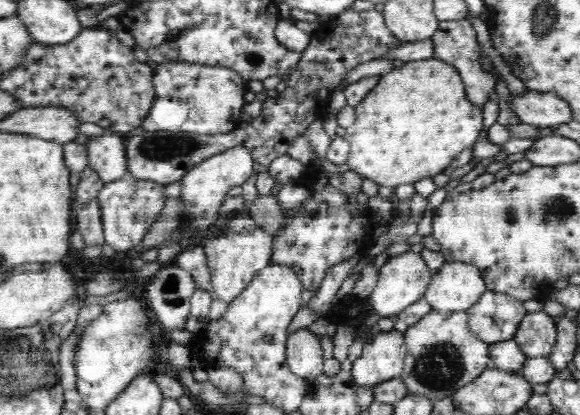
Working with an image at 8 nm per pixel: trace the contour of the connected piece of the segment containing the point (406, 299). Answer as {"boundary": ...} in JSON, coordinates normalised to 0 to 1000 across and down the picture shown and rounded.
{"boundary":[[[712,598],[697,612],[686,612],[669,624],[653,653],[653,677],[638,708],[634,730],[655,764],[679,766],[690,749],[697,749],[700,740],[707,740],[710,730],[717,730],[721,720],[731,716],[745,672],[745,658],[724,617],[722,600]]]}

